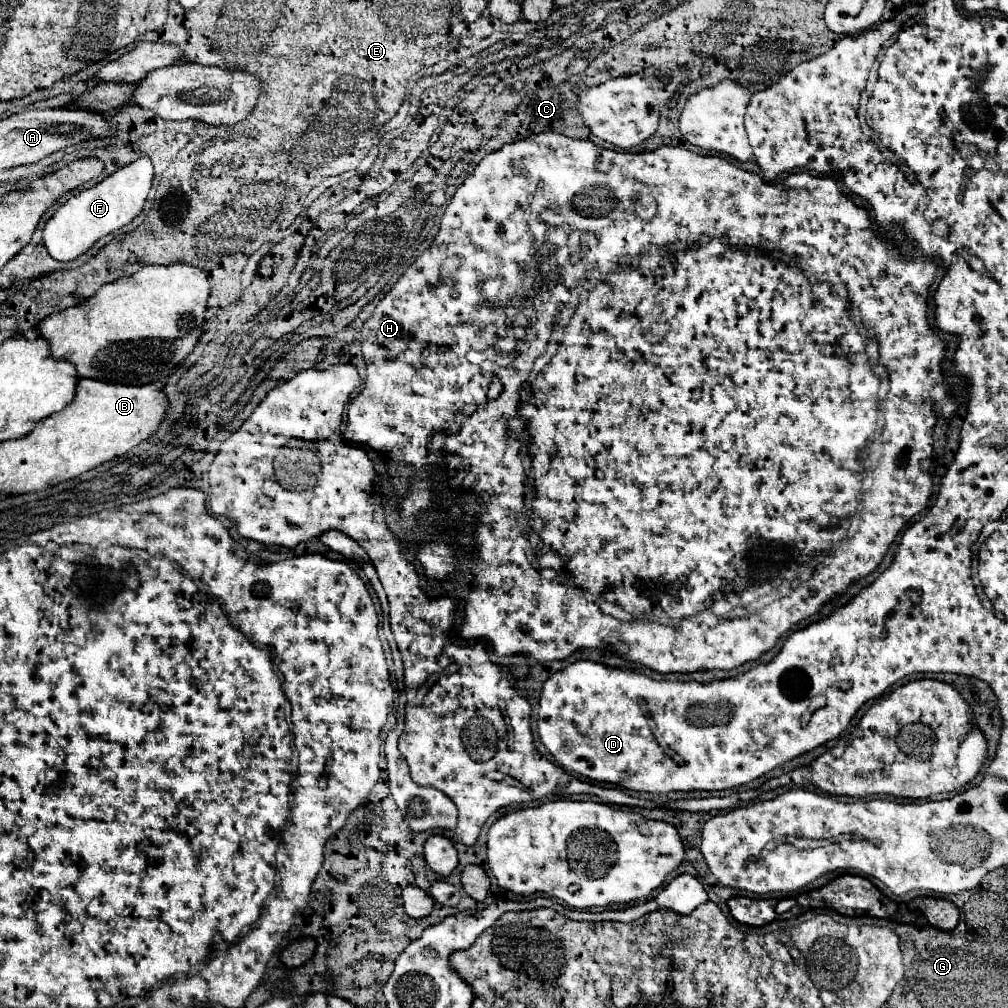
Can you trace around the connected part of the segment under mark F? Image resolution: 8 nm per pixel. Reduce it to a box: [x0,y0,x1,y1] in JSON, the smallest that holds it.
[43,157,153,263]

